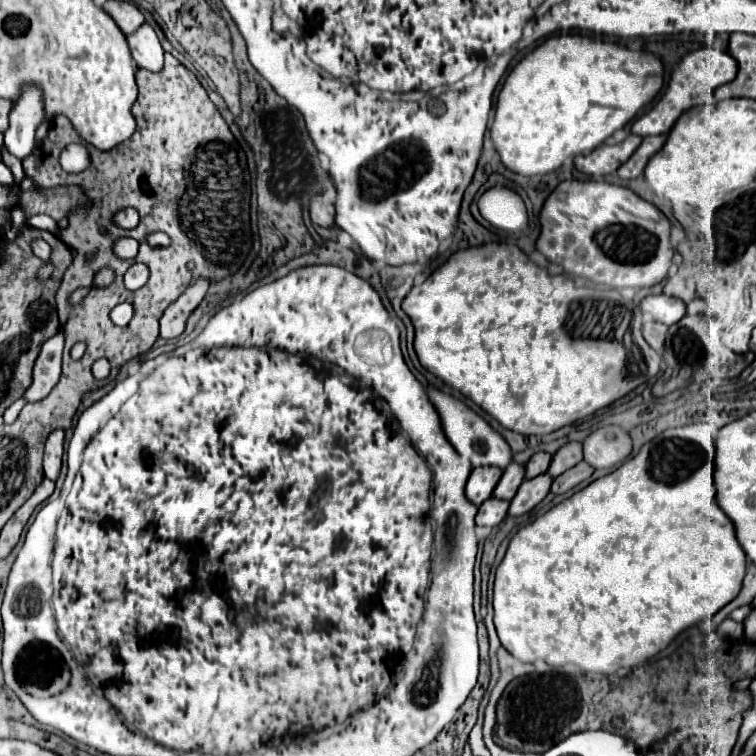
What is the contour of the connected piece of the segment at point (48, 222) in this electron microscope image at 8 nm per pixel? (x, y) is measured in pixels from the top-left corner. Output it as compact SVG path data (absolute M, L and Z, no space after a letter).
M46 214L30 216L30 218L26 220L26 224L34 226L34 228L40 228L40 230L50 230L50 232L56 232L56 230L58 230L56 220L52 220L52 218L50 218L50 216L46 216Z

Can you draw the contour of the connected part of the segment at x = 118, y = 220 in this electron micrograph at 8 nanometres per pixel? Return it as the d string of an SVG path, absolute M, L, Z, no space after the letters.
M126 208L113 217L112 223L123 229L133 229L139 223L139 214L134 208Z

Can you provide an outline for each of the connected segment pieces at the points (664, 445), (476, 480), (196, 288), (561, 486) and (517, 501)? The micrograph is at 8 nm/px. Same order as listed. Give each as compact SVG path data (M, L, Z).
M686 424L678 428L668 428L648 444L640 448L640 452L626 460L620 468L602 476L588 484L584 490L576 492L568 500L560 502L544 516L536 518L528 526L520 528L506 550L504 560L496 568L494 582L494 626L502 646L522 662L544 660L550 666L566 666L574 664L584 672L598 674L614 674L620 668L632 668L652 658L660 650L664 650L682 630L698 624L700 620L710 618L722 606L726 606L738 594L742 586L742 578L746 574L746 566L750 558L744 554L736 540L732 520L720 510L716 504L716 486L714 486L714 454L716 454L716 430L710 424Z
M474 468L470 478L468 478L468 484L466 484L466 498L480 506L484 500L488 500L498 484L502 476L502 470L500 468Z
M202 276L194 278L190 288L186 288L166 310L160 318L160 338L176 338L184 332L186 320L192 314L192 310L202 302L206 290L210 286L210 280L202 280Z
M580 462L576 464L574 468L570 468L568 472L560 474L558 478L554 478L554 484L552 484L552 494L566 494L568 490L572 490L574 486L578 486L580 482L584 482L586 478L590 478L594 470L586 464L586 462Z
M542 474L538 478L524 480L522 486L518 488L518 494L510 502L508 516L522 516L522 514L530 512L538 502L542 502L546 498L546 494L550 492L550 484L552 484L550 474Z

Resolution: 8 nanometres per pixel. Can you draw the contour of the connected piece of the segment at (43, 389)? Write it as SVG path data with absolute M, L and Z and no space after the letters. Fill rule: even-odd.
M60 330L56 336L52 336L40 350L38 360L34 364L34 382L32 386L26 390L26 396L22 396L20 400L16 400L6 412L4 412L4 422L12 424L20 410L24 408L24 404L28 402L38 402L42 398L46 398L50 394L50 390L58 384L60 378L60 366L62 366L62 350L64 350L64 342L66 336Z

